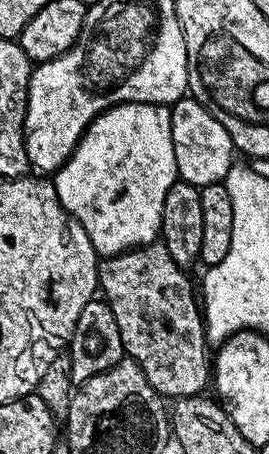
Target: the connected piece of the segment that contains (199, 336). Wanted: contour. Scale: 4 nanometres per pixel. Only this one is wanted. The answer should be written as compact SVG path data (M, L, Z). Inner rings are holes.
M160 240L138 246L124 254L105 257L98 266L98 286L104 290L109 308L118 320L118 332L122 336L125 355L142 368L146 380L168 400L194 398L205 393L210 386L210 350L206 345L206 331L198 298L192 295L186 270L174 262Z

